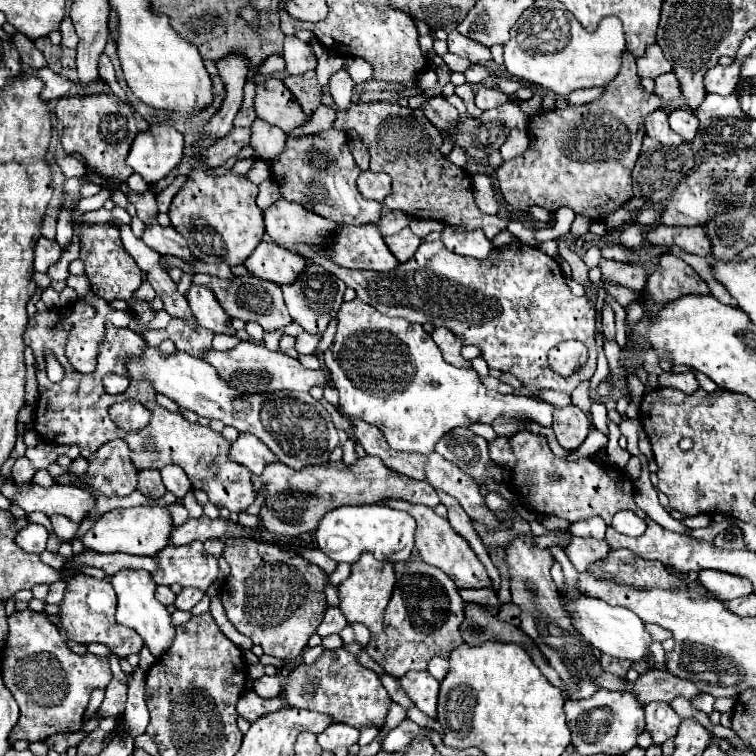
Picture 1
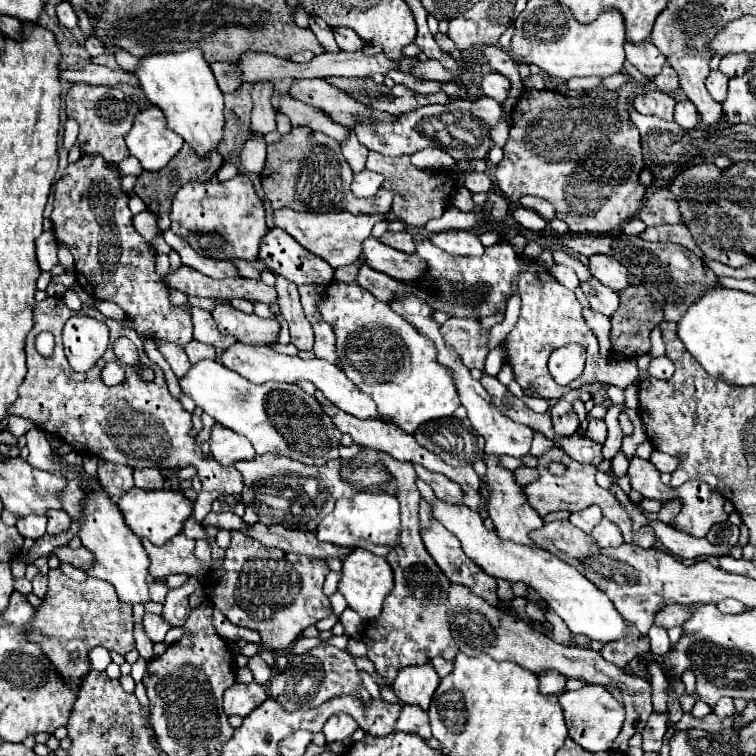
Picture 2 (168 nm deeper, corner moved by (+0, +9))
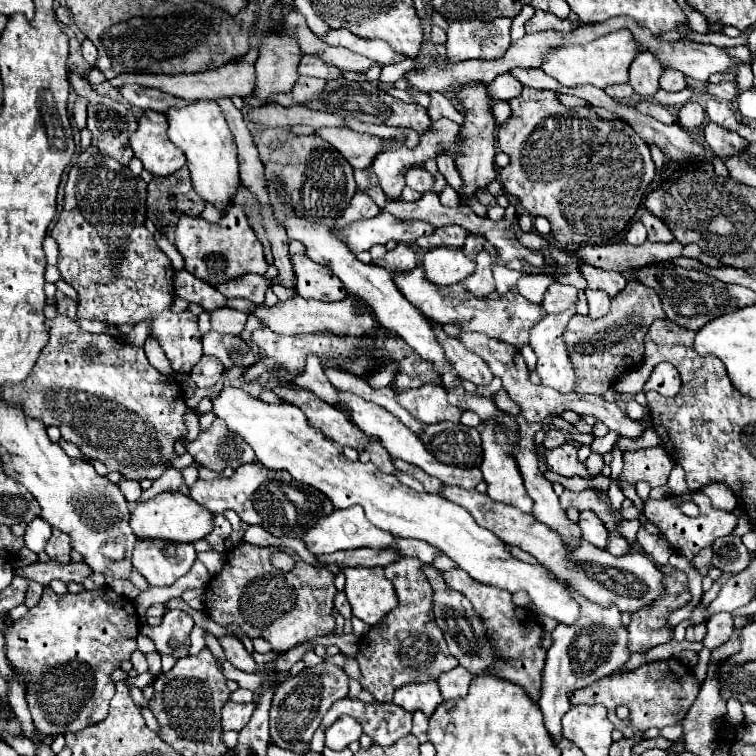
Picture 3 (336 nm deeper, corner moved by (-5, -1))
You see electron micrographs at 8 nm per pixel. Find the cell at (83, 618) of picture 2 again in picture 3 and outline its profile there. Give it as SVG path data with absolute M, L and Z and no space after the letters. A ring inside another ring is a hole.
M45 587L41 603L29 609L23 619L11 621L5 633L5 653L9 663L31 679L31 683L27 683L27 703L35 727L47 735L65 735L67 731L79 731L89 723L103 721L107 717L109 701L115 695L111 671L119 669L121 663L137 649L137 633L139 617L133 601L123 595L119 597L111 587L81 591L77 595L55 595L51 587Z

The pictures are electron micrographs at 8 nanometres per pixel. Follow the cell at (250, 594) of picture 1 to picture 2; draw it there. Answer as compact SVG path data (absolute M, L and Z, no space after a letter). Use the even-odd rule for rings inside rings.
M232 531L232 543L226 549L226 557L222 565L206 573L206 577L202 579L202 587L206 591L208 601L212 601L212 605L220 609L230 623L258 631L262 637L264 649L280 651L280 649L288 649L306 627L332 615L330 601L322 593L322 585L324 585L328 571L330 569L324 561L310 559L310 557L298 557L294 553L282 553L280 549L260 545L258 541L254 541L242 531Z

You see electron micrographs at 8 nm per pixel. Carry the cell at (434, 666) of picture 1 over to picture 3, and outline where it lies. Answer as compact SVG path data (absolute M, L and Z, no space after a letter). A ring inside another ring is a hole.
M455 667L443 675L437 677L437 683L439 683L439 689L441 689L441 695L443 699L453 699L453 697L463 697L467 693L467 687L469 687L469 681L471 681L471 673L465 669L465 667Z

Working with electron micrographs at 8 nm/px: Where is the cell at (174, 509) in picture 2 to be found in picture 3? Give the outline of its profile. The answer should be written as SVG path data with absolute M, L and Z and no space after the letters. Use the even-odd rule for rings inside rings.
M159 493L153 501L137 503L131 511L131 529L139 539L161 539L161 541L179 541L179 543L193 543L203 539L213 527L211 511L203 509L191 497L181 493Z

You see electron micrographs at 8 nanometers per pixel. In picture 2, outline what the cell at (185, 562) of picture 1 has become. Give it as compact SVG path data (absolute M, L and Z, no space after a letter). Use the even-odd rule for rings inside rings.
M184 533L172 537L164 545L152 545L148 539L142 539L142 545L150 557L148 573L154 579L166 579L174 573L184 573L188 577L202 577L204 571L194 557L194 541Z

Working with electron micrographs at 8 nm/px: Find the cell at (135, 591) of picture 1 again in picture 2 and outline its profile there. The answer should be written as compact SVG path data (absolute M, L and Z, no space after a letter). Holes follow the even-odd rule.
M64 467L62 477L66 479L66 487L58 491L58 499L62 509L70 515L72 521L80 521L78 537L82 545L94 555L94 565L86 571L92 577L108 581L116 587L116 593L122 601L136 605L150 601L148 597L148 557L140 545L140 537L136 537L130 527L124 523L120 507L110 499L110 495L102 489L96 477L84 473L82 467ZM84 481L88 485L84 485Z

